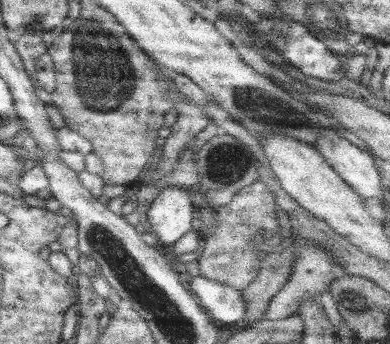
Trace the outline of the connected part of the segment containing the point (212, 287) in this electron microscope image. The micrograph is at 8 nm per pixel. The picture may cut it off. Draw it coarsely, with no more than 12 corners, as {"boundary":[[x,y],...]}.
{"boundary":[[202,276],[187,286],[216,324],[238,324],[240,290]]}

